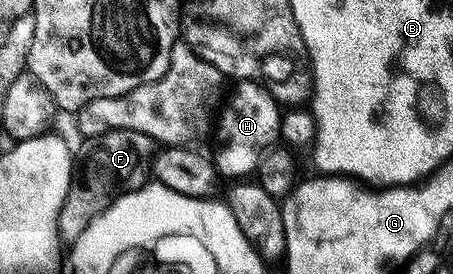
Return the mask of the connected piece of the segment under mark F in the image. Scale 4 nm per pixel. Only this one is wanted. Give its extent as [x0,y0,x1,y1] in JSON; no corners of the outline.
[59,130,157,244]

